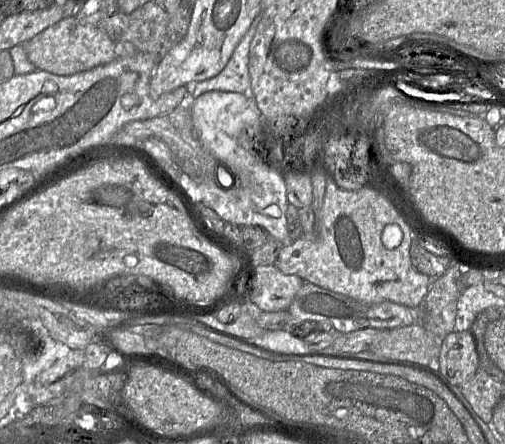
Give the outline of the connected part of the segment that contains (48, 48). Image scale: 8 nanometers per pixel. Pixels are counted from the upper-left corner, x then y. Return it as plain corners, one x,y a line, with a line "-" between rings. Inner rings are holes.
65,17
48,27
25,44
28,59
37,69
57,75
70,76
91,70
119,58
114,39
101,28

